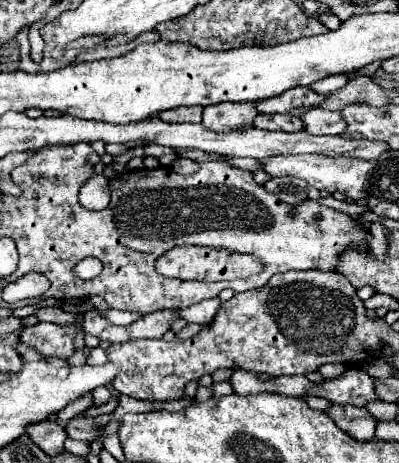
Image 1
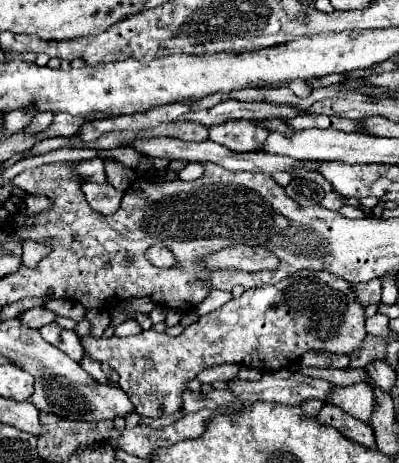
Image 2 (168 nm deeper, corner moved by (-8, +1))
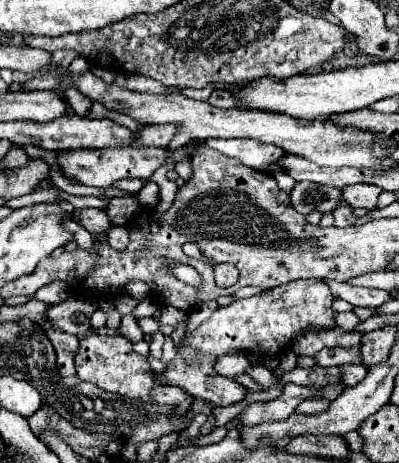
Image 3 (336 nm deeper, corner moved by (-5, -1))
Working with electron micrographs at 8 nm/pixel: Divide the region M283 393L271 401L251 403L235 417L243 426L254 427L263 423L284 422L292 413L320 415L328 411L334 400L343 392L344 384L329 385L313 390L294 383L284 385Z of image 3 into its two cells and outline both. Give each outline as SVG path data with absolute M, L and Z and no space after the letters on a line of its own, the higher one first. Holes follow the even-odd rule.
M294 383L284 385L283 393L271 401L251 403L235 417L239 421L240 428L243 426L254 427L263 423L284 422L296 413L297 405L310 396L324 396L334 400L343 392L344 384L329 385L321 390L313 390Z
M310 396L297 405L296 412L303 415L320 415L324 411L328 411L332 406L332 400L324 396Z

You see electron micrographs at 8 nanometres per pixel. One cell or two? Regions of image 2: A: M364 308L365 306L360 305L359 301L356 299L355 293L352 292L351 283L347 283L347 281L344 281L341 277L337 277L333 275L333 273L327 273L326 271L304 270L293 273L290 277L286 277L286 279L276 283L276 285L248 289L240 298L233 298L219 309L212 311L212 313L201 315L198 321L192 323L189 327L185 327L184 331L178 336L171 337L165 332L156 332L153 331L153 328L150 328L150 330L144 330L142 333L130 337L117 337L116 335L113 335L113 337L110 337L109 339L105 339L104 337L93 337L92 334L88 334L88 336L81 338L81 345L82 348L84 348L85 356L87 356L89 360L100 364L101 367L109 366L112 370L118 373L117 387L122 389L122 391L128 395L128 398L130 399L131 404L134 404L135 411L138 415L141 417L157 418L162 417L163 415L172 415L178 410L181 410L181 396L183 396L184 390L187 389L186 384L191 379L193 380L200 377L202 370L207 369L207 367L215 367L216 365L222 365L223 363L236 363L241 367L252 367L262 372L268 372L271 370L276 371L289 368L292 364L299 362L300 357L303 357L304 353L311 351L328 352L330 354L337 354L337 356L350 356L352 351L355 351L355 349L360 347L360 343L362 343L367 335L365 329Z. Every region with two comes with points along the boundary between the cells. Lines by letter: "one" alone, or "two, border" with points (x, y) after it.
A: one

